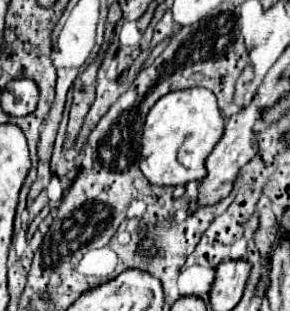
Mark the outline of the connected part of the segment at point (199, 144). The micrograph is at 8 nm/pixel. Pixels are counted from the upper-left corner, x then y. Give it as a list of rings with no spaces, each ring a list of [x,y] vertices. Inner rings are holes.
[[[191,87],[181,91],[171,91],[163,95],[149,111],[145,127],[143,127],[143,139],[141,139],[141,171],[149,179],[149,183],[159,187],[185,187],[189,181],[201,181],[205,171],[205,159],[213,151],[215,143],[223,135],[223,115],[217,107],[217,99],[213,91],[207,91],[203,87]]]

